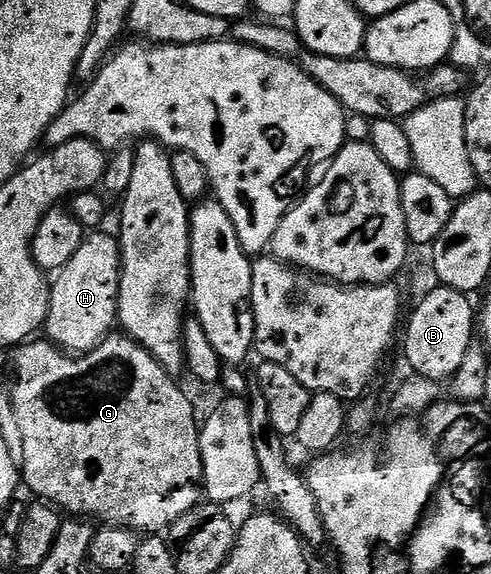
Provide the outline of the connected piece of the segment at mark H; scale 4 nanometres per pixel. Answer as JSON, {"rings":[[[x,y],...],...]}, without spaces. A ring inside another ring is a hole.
{"rings":[[[89,233],[81,240],[79,249],[75,249],[75,257],[71,257],[71,261],[67,261],[67,265],[63,265],[63,269],[56,272],[55,278],[52,280],[49,289],[49,312],[45,318],[45,326],[43,328],[48,342],[52,343],[55,347],[60,347],[66,353],[84,353],[95,349],[98,345],[105,340],[109,334],[114,330],[117,323],[117,298],[119,297],[119,281],[121,280],[121,245],[116,238],[113,239],[109,235],[97,235],[101,233]]]}

